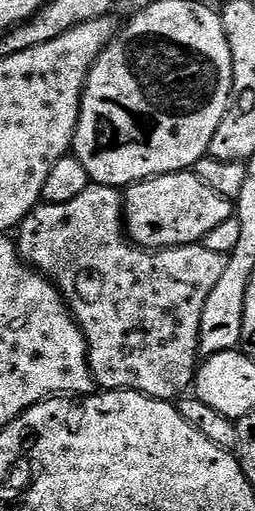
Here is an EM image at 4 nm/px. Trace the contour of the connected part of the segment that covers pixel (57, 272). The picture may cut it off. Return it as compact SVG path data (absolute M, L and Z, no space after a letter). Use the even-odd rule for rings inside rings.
M91 183L85 189L85 193L79 194L78 197L73 197L73 201L65 201L65 205L40 202L38 207L34 207L24 217L17 228L17 234L19 234L19 239L17 238L19 256L28 267L35 268L40 275L52 280L55 286L59 288L59 294L62 295L68 311L70 311L83 331L83 336L87 342L87 360L91 366L91 378L95 380L96 388L105 391L136 391L154 399L175 401L186 392L183 391L186 387L188 390L194 384L197 356L199 355L201 309L205 305L205 300L209 298L211 290L217 286L221 273L225 273L227 256L221 253L213 253L213 249L205 249L202 243L190 243L184 247L165 247L161 251L148 251L135 246L125 230L123 217L124 198L124 192L118 187L106 187L100 183Z

